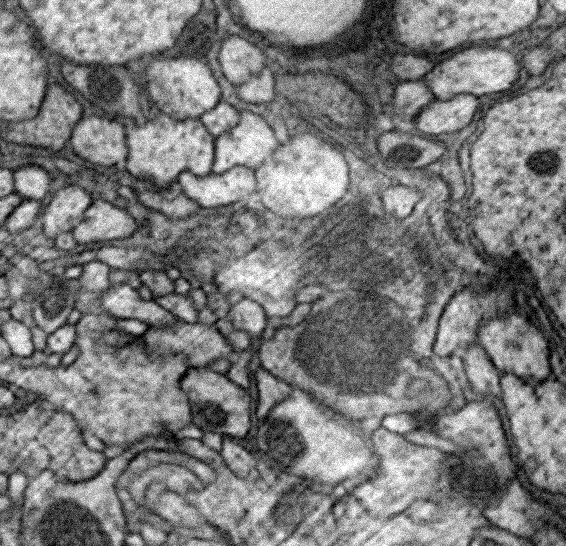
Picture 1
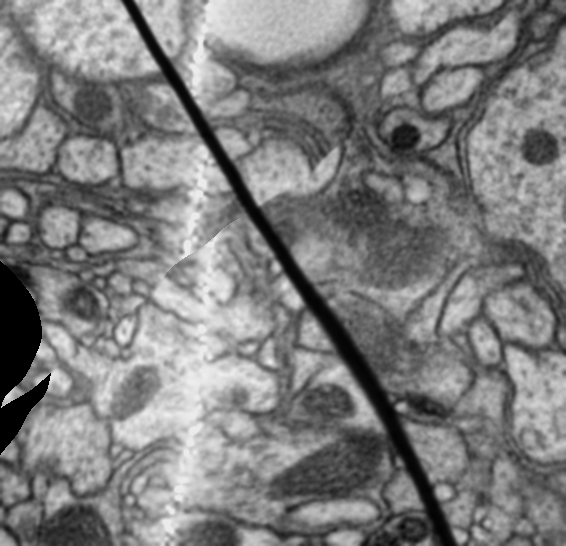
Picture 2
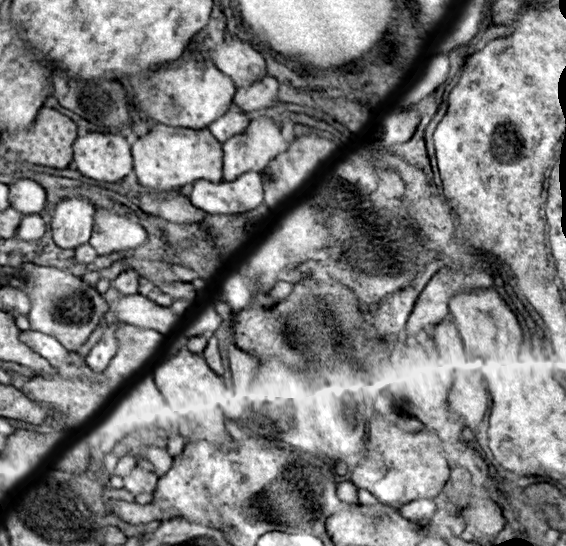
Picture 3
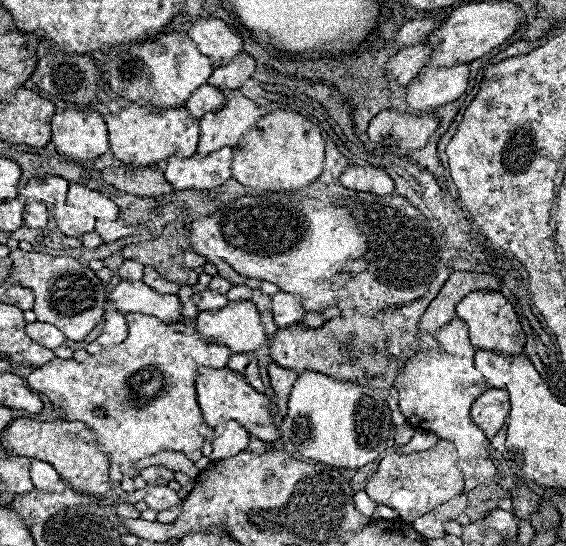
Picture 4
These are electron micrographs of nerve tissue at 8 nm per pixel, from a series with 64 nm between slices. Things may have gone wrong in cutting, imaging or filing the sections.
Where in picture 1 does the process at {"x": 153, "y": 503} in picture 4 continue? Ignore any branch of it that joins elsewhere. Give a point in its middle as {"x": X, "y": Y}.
{"x": 174, "y": 507}

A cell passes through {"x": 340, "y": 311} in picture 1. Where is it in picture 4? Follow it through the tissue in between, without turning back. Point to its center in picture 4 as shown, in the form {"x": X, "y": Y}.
{"x": 345, "y": 348}

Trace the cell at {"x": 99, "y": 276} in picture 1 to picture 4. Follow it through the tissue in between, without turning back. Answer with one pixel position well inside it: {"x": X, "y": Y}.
{"x": 130, "y": 270}

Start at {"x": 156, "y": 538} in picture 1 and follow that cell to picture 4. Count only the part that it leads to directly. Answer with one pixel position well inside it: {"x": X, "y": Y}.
{"x": 269, "y": 500}

